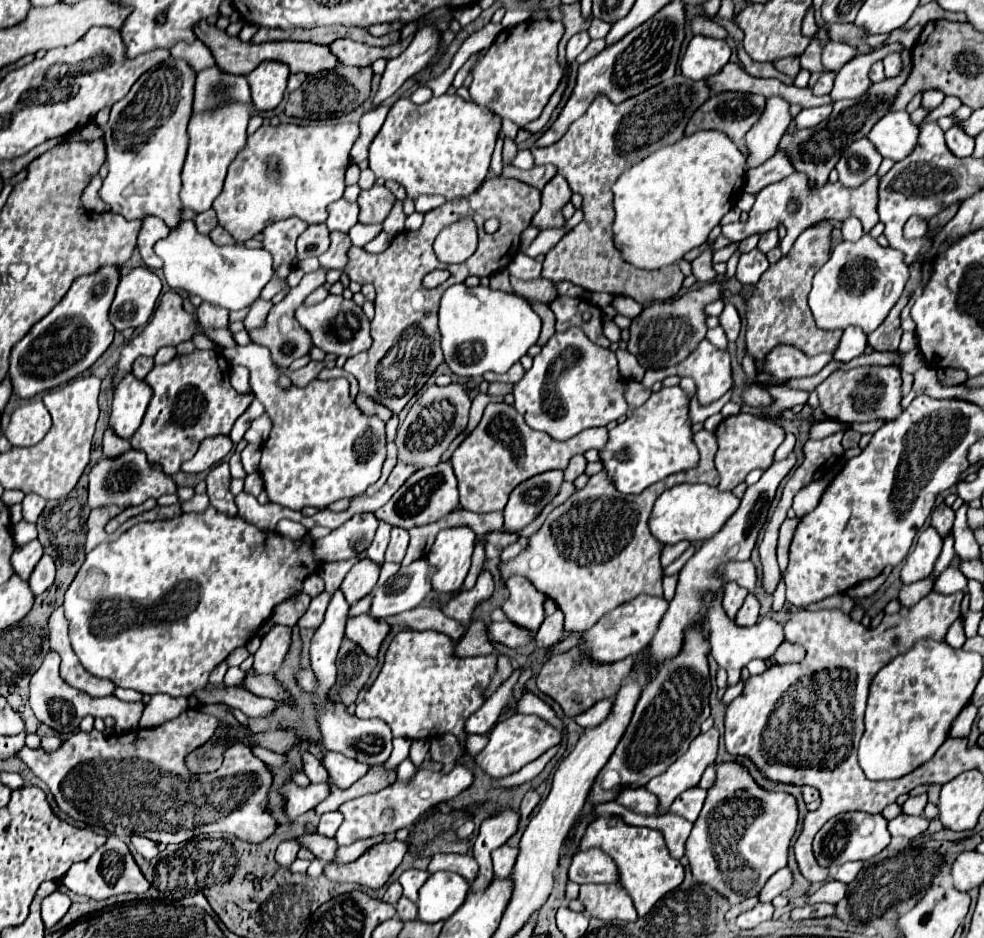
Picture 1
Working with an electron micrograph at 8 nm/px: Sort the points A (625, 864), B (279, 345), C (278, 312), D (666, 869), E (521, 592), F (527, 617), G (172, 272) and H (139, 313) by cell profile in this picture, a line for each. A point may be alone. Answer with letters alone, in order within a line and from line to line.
A D
B C
E F
G
H

